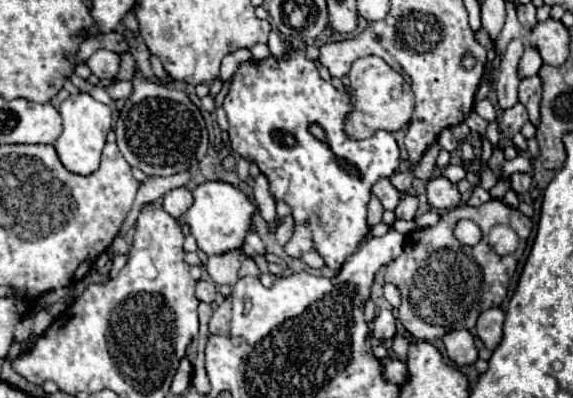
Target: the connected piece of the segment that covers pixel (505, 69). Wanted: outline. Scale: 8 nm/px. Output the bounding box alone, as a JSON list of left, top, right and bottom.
[495,39,523,111]

